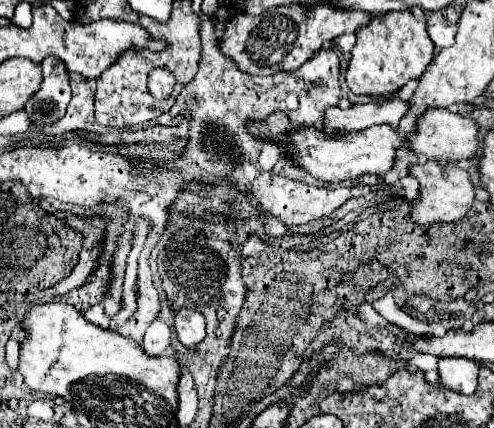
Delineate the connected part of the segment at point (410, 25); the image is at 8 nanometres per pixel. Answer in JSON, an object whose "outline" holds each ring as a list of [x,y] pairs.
{"outline":[[[410,10],[404,12],[388,12],[382,18],[374,18],[368,26],[360,28],[356,32],[356,46],[352,50],[352,60],[346,70],[346,84],[354,94],[366,94],[366,96],[392,96],[398,92],[408,80],[420,78],[426,70],[426,66],[434,60],[434,44],[426,34],[426,24],[418,22]]]}

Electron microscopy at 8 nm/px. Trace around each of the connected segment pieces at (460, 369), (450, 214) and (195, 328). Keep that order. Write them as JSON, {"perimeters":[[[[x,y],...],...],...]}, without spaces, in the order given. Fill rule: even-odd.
{"perimeters":[[[[440,358],[438,384],[458,394],[472,394],[478,386],[478,364],[468,358]]],[[[428,160],[426,164],[416,164],[410,168],[410,174],[420,182],[420,204],[412,206],[412,220],[416,224],[436,224],[436,222],[456,222],[468,214],[474,204],[474,184],[470,174],[456,164],[450,164],[444,172],[440,164]]],[[[188,308],[178,310],[178,314],[176,314],[176,334],[178,334],[178,340],[182,342],[182,346],[194,348],[206,336],[204,316],[200,312],[188,310]]]]}

